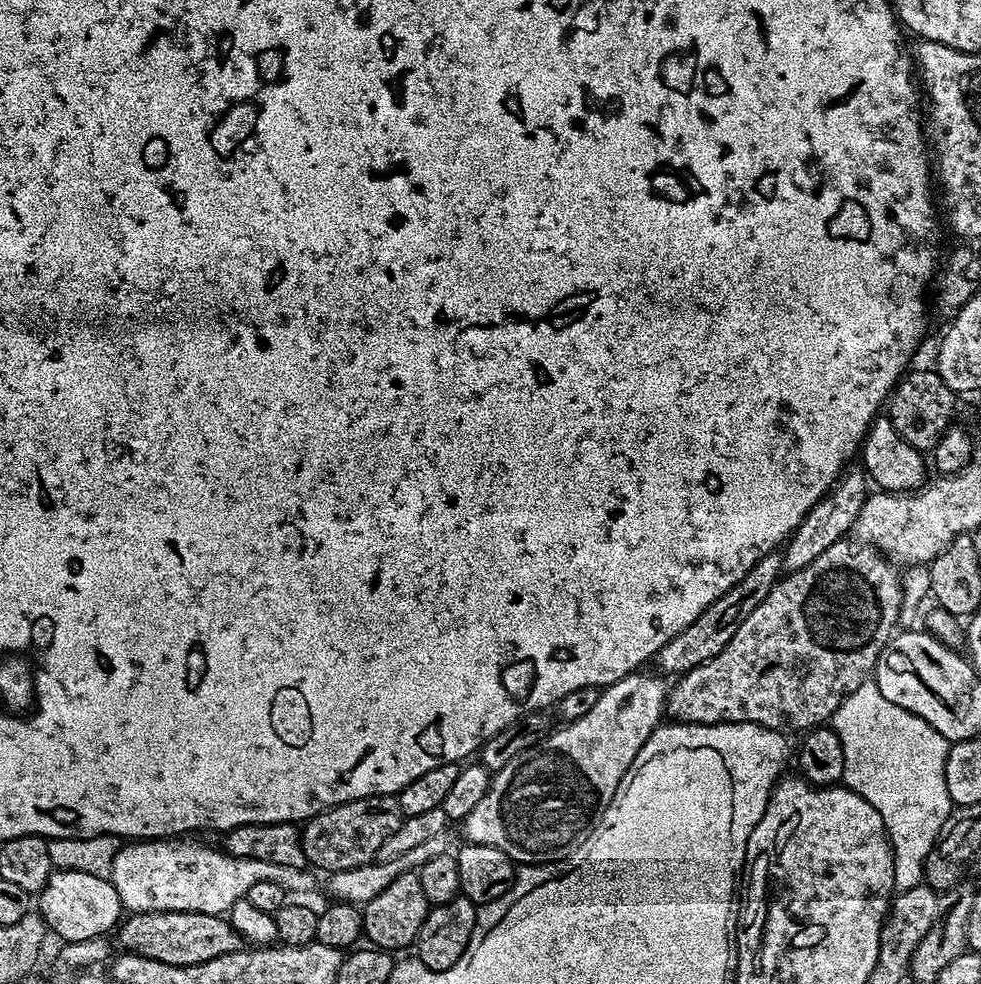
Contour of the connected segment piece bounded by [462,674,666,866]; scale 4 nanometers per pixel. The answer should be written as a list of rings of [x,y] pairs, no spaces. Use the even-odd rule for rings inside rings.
[[[640,675],[624,676],[618,682],[609,684],[607,688],[601,691],[598,702],[594,702],[594,707],[590,709],[590,714],[582,714],[582,718],[578,718],[572,724],[560,726],[557,732],[556,729],[549,731],[548,735],[533,748],[518,753],[514,758],[510,758],[510,762],[506,762],[506,766],[502,766],[502,770],[498,770],[491,777],[482,802],[478,802],[478,806],[474,806],[474,810],[470,810],[470,814],[462,821],[465,836],[463,839],[469,844],[494,846],[498,850],[502,850],[502,854],[506,854],[520,866],[525,864],[555,864],[558,860],[565,860],[574,850],[578,850],[578,846],[582,846],[582,842],[586,842],[588,835],[596,828],[596,824],[600,821],[600,816],[606,810],[606,806],[610,806],[610,802],[614,798],[614,790],[618,790],[626,770],[630,770],[634,758],[638,758],[640,747],[648,741],[650,734],[655,728],[661,727],[662,717],[666,712],[666,684],[659,680],[659,678],[661,679],[659,675],[656,675],[657,677]]]

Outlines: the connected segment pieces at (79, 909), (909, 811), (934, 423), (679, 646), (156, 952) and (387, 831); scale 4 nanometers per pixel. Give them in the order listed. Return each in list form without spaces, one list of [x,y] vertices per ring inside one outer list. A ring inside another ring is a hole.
[[[53,870],[46,886],[38,893],[38,911],[44,923],[64,942],[92,939],[112,931],[121,923],[122,905],[118,890],[114,890],[107,875],[86,873],[82,870]]]
[[[866,682],[858,686],[854,694],[847,696],[833,714],[830,724],[842,742],[843,783],[852,792],[866,798],[866,802],[870,802],[870,806],[882,814],[884,829],[888,831],[888,840],[892,844],[895,891],[902,893],[918,887],[924,879],[926,858],[936,844],[942,826],[954,811],[952,799],[946,790],[948,748],[945,747],[944,736],[938,734],[938,730],[934,730],[934,726],[930,726],[918,714],[902,706],[894,706],[894,702],[882,698],[875,682]]]
[[[909,371],[900,377],[900,383],[892,389],[892,395],[886,405],[886,416],[891,420],[894,430],[920,453],[927,453],[935,448],[944,432],[953,423],[952,415],[956,412],[957,393],[942,382],[940,373]]]
[[[774,551],[766,554],[733,588],[726,590],[726,594],[722,594],[722,598],[718,598],[710,606],[706,606],[706,610],[702,610],[702,614],[698,614],[698,618],[694,618],[694,622],[690,622],[690,626],[686,630],[682,630],[682,634],[670,638],[670,642],[666,642],[666,646],[662,646],[662,650],[657,652],[654,657],[654,664],[661,668],[659,671],[683,674],[698,666],[708,664],[710,658],[714,658],[714,654],[718,654],[722,650],[722,646],[726,646],[726,642],[730,642],[730,638],[734,638],[738,626],[742,626],[742,622],[746,622],[746,618],[750,618],[754,606],[758,606],[758,602],[762,602],[762,598],[766,598],[766,594],[770,594],[770,590],[776,585],[783,572],[781,553]]]
[[[133,912],[119,925],[119,932],[119,947],[123,951],[146,958],[158,958],[158,962],[170,962],[174,966],[194,966],[210,958],[222,958],[222,954],[239,952],[246,944],[244,937],[238,930],[234,930],[234,926],[223,915],[201,912]]]
[[[395,795],[351,800],[319,812],[306,821],[300,833],[302,850],[308,864],[313,869],[321,868],[324,874],[370,864],[377,859],[382,842],[386,842],[386,838],[398,830],[404,818],[404,811],[400,809],[400,801]]]

